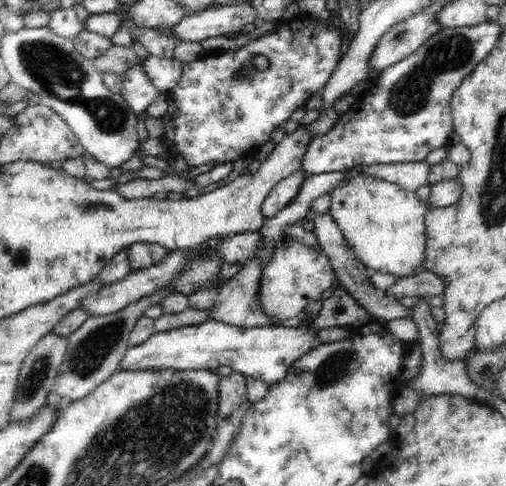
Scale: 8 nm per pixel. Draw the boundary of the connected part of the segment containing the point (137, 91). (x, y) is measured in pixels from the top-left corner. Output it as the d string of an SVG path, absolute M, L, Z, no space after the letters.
M143 61L129 68L123 74L121 96L127 101L130 109L138 115L157 98L158 90L143 69Z

